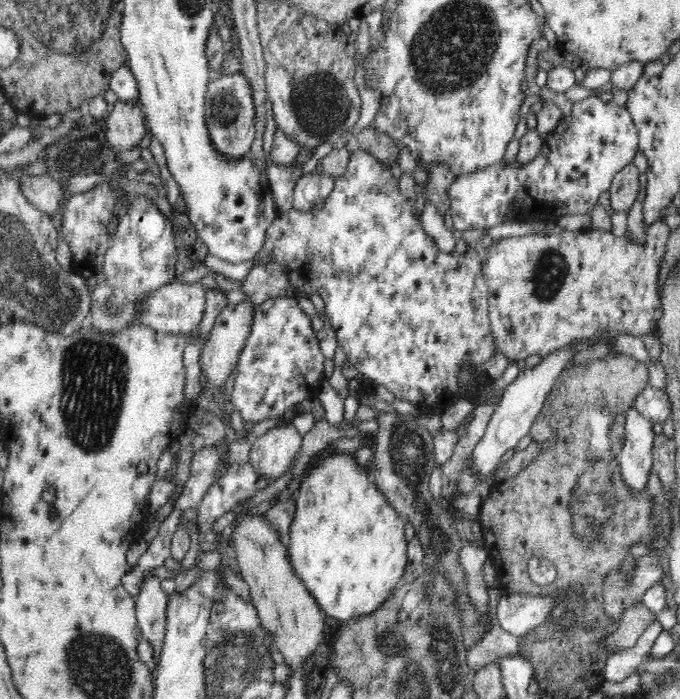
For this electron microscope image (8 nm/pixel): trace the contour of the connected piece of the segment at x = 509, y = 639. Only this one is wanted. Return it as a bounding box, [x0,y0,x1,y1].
[467,621,521,677]

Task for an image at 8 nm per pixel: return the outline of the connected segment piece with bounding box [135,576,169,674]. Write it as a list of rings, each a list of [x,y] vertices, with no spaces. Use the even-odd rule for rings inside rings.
[[[158,577],[142,579],[139,593],[135,596],[135,613],[142,633],[154,648],[152,672],[156,674],[164,646],[166,630],[166,611],[169,595],[164,593]]]

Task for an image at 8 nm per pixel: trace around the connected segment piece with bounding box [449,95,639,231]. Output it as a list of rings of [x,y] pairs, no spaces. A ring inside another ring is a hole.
[[[598,95],[589,96],[573,103],[570,115],[564,115],[554,130],[546,134],[539,153],[528,166],[521,166],[518,159],[508,166],[500,161],[493,167],[455,179],[449,194],[453,225],[458,231],[491,229],[504,223],[510,204],[518,204],[521,220],[526,222],[558,214],[580,217],[599,204],[600,194],[609,192],[613,177],[633,162],[638,151],[638,129],[626,106],[619,106],[613,100],[604,102]]]

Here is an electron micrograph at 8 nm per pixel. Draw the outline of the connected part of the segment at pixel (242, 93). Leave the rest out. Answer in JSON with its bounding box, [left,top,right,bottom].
[205,69,256,159]

